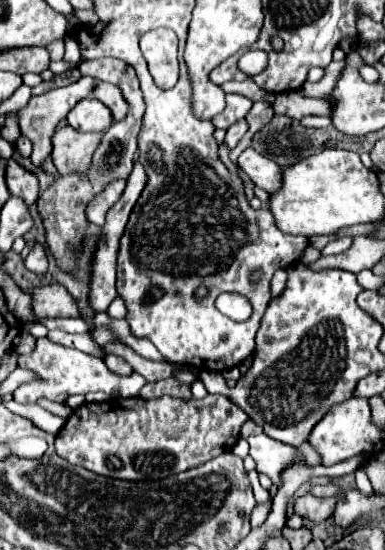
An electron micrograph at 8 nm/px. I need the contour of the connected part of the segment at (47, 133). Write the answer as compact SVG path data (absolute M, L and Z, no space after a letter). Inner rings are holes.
M82 77L80 81L76 81L76 83L72 83L72 85L66 85L66 87L52 89L52 91L48 91L48 93L30 97L28 105L26 105L24 109L16 111L18 125L20 125L20 133L32 141L36 167L42 167L42 163L52 155L52 135L54 135L58 123L60 123L62 119L66 119L68 111L70 111L78 101L90 97L92 87L94 87L94 79L92 79L92 77Z

